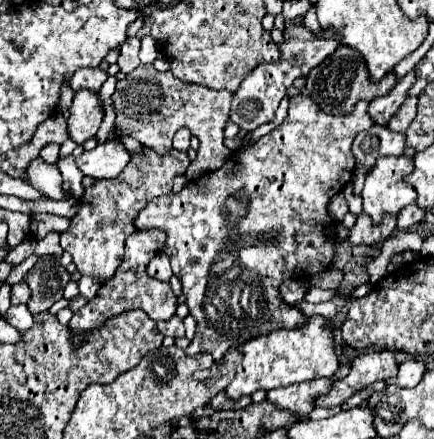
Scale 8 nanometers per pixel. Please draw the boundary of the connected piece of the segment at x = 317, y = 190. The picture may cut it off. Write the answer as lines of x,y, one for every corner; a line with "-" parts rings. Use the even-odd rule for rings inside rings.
294,96
290,98
288,118
270,134
232,152
222,168
188,182
182,192
154,198
138,214
138,230
162,228
166,232
166,244
160,252
170,258
172,270
182,282
190,314
198,322
186,354
210,352
220,362
232,346
240,346
258,334
304,324
306,316
288,316
288,304
282,300
278,286
286,278
314,276
334,262
336,234
326,206
352,180
356,166
350,150
352,142
358,132
374,124
366,110
368,102
358,102
350,114
332,116
322,112
310,96

